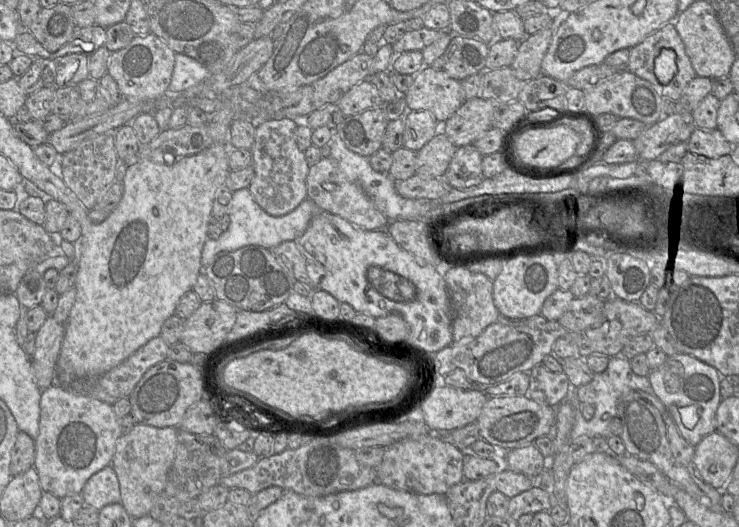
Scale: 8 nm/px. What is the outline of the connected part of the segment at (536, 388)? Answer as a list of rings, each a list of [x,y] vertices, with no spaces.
[[[542,364],[529,371],[529,398],[548,406],[557,406],[568,395],[570,382],[566,374],[553,373]]]

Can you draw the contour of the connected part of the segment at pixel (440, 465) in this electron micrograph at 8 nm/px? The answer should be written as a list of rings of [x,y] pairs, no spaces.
[[[443,436],[411,437],[384,448],[382,462],[376,469],[375,483],[422,495],[445,495],[451,486],[464,480],[465,452]]]

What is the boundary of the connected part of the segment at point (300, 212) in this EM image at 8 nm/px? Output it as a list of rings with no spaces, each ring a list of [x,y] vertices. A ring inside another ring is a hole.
[[[249,188],[234,191],[227,208],[230,225],[218,239],[206,239],[202,249],[202,266],[206,267],[212,258],[221,251],[234,251],[249,245],[271,249],[284,241],[296,240],[306,231],[311,220],[319,211],[323,210],[320,210],[312,200],[306,198],[286,215],[271,216],[257,204]]]

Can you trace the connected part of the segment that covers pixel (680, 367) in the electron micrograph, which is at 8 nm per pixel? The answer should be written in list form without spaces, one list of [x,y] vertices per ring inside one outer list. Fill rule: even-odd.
[[[688,354],[667,356],[666,361],[648,374],[654,395],[668,410],[681,436],[693,447],[708,434],[716,431],[716,411],[721,402],[720,373],[712,366]]]

